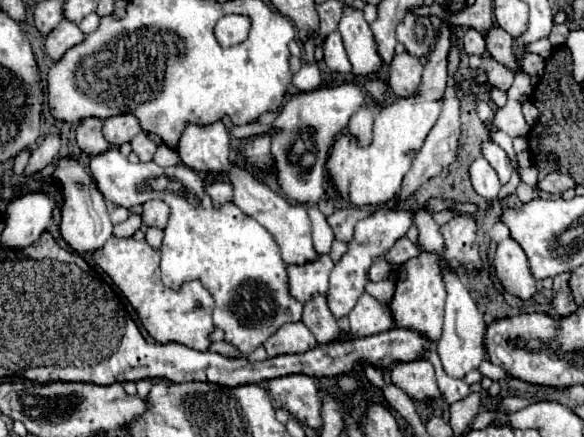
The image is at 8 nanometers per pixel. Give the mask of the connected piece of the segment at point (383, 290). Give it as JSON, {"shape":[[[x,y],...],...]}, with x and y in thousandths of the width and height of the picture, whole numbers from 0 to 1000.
{"shape":[[[652,641],[646,650],[632,645],[632,673],[656,696],[666,696],[666,686],[673,682],[673,668],[676,668],[676,650],[670,641]]]}

